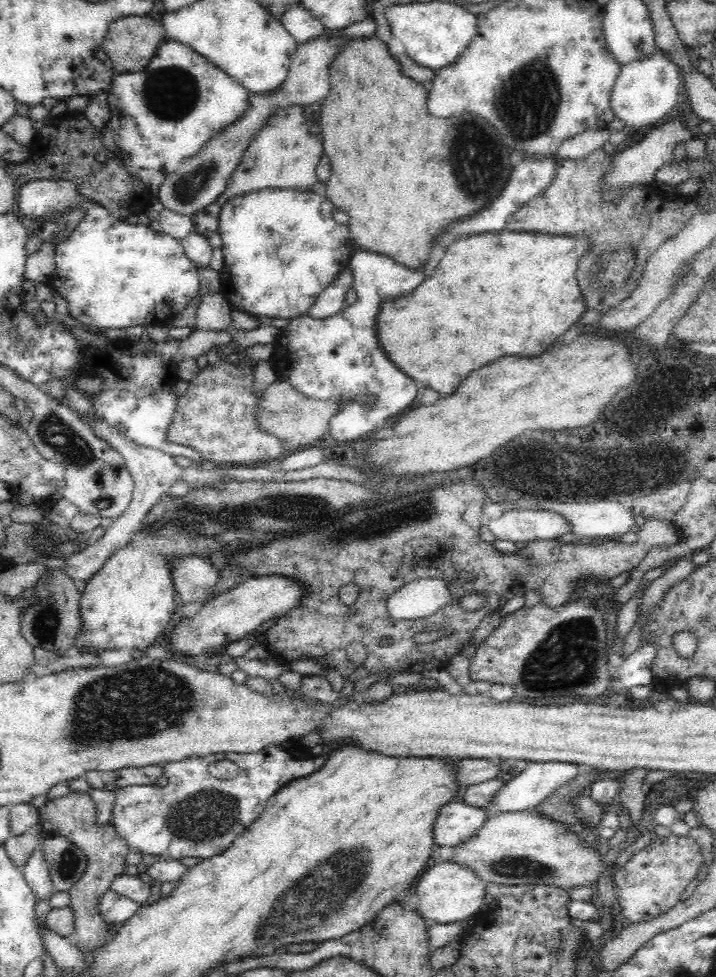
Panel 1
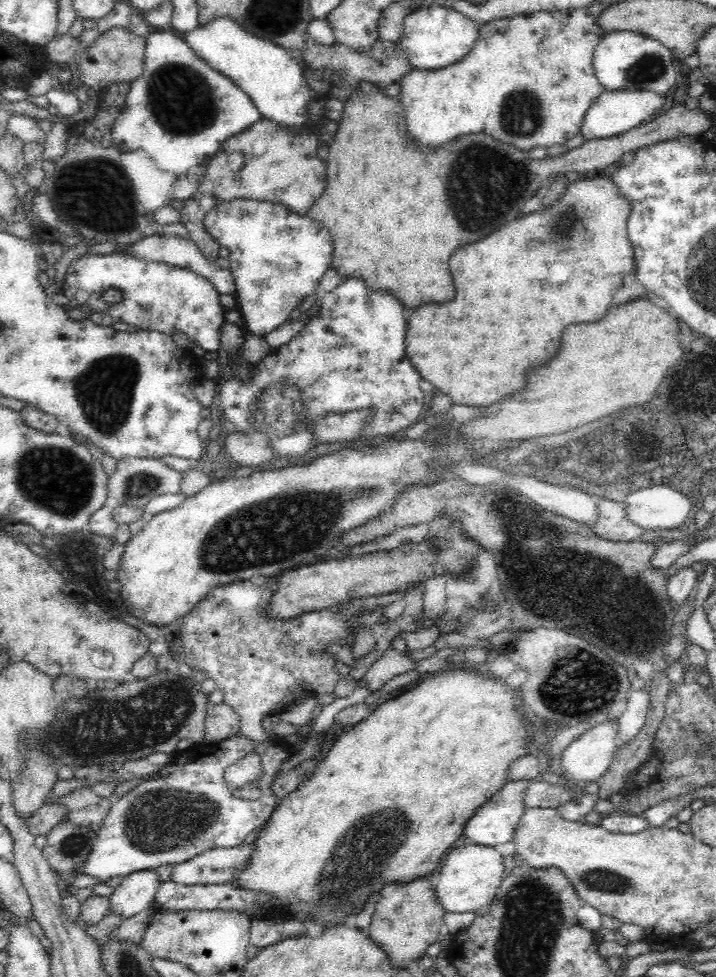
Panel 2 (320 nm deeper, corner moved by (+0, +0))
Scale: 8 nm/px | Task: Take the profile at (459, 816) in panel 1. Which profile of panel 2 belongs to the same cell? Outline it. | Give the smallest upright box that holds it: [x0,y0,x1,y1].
[464,780,532,848]

